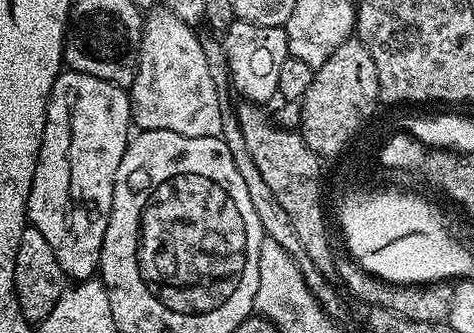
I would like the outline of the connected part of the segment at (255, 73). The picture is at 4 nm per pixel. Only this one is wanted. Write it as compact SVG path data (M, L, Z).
M235 19L224 31L224 44L233 92L250 103L275 100L278 97L280 66L288 56L285 28L280 25L257 25Z

